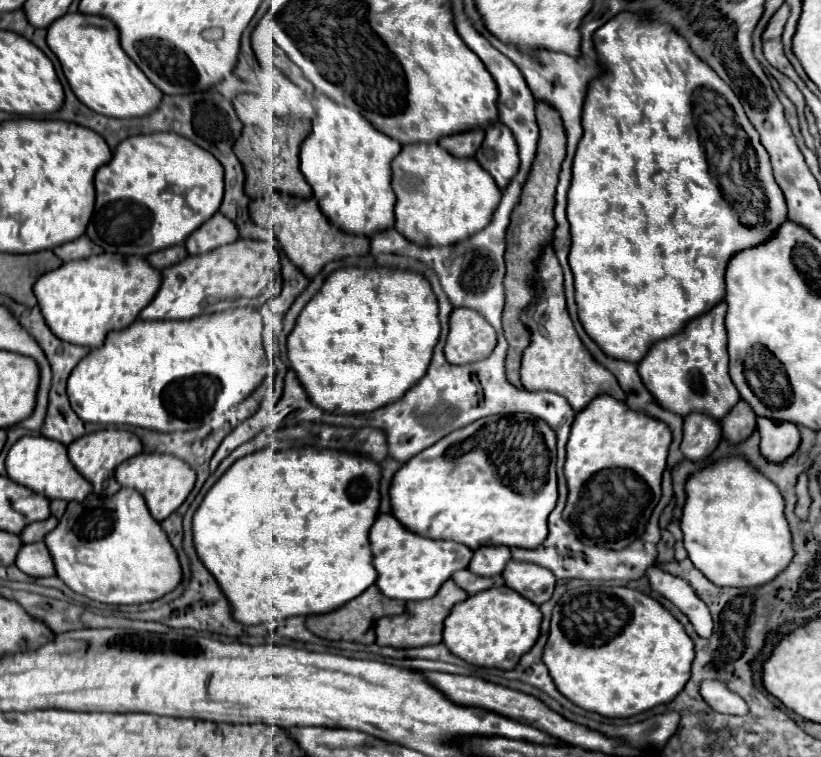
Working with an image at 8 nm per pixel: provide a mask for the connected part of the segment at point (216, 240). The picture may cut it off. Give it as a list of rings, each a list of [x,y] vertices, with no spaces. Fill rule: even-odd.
[[[218,211],[186,239],[186,249],[190,255],[198,255],[198,253],[212,251],[220,245],[232,243],[236,239],[238,239],[236,225]]]

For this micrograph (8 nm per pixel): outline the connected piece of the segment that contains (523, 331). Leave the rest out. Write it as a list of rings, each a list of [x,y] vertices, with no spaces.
[[[536,99],[536,117],[538,117],[538,127],[540,127],[540,139],[538,139],[538,151],[532,163],[532,169],[528,173],[528,179],[522,187],[522,195],[518,205],[512,209],[510,215],[510,225],[506,229],[506,275],[504,275],[504,289],[506,289],[506,305],[504,305],[504,317],[502,317],[502,327],[508,339],[508,357],[506,357],[506,373],[508,381],[512,385],[522,385],[520,383],[520,357],[522,351],[530,345],[530,331],[528,327],[522,325],[520,313],[530,305],[534,299],[534,291],[530,285],[530,279],[534,279],[534,257],[538,257],[542,243],[546,245],[552,241],[552,229],[556,227],[554,221],[554,195],[556,195],[556,183],[558,183],[558,173],[560,165],[566,155],[566,129],[560,119],[560,113],[548,105],[546,101]]]

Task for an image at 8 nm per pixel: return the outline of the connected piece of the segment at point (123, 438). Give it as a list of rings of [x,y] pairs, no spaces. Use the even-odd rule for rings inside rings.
[[[102,429],[102,431],[96,431],[96,433],[88,433],[88,435],[80,437],[80,439],[76,439],[68,447],[70,461],[94,485],[94,493],[98,493],[98,495],[102,491],[104,491],[104,495],[118,491],[118,485],[114,483],[114,469],[122,461],[138,455],[140,451],[142,451],[142,441],[134,433],[130,433],[126,429]]]

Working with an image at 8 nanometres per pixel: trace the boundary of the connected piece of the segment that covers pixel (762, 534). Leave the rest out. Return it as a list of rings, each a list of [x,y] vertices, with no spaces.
[[[742,455],[722,457],[688,477],[680,527],[690,561],[720,587],[764,585],[792,559],[784,497]]]

